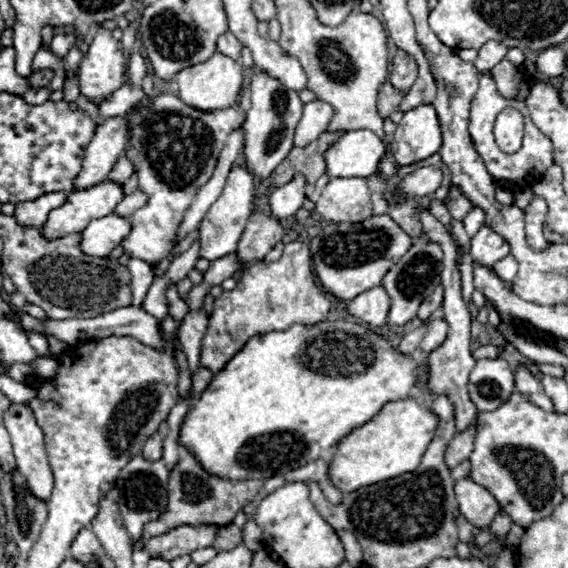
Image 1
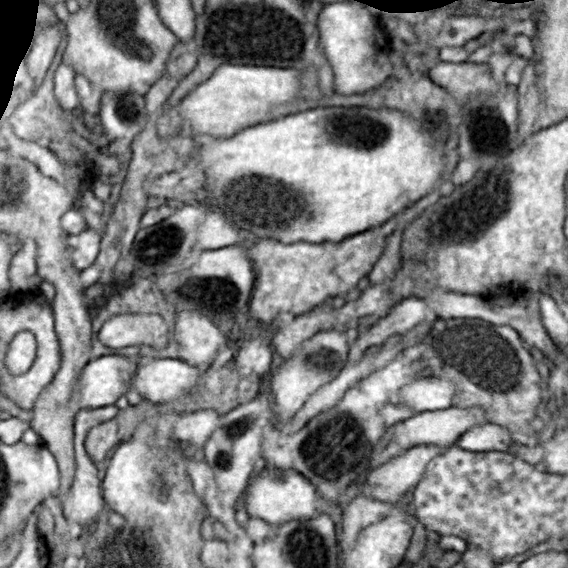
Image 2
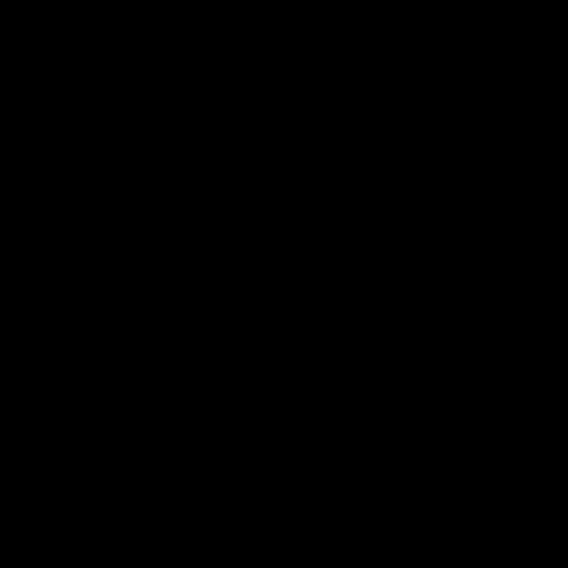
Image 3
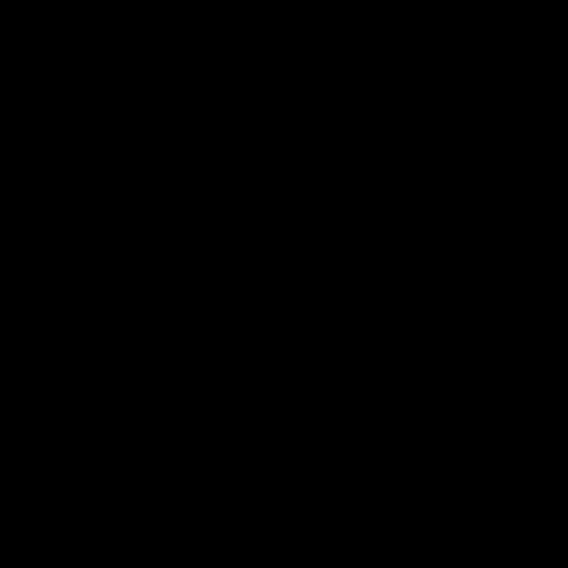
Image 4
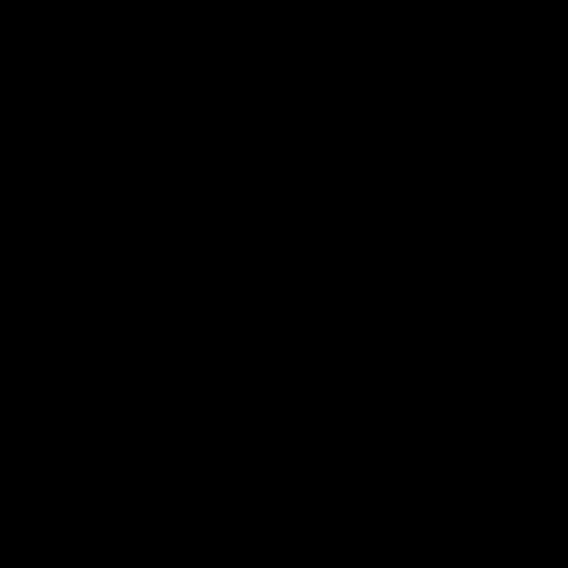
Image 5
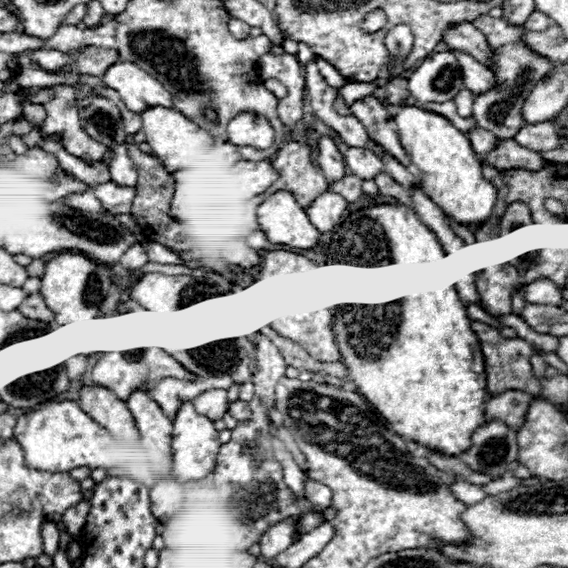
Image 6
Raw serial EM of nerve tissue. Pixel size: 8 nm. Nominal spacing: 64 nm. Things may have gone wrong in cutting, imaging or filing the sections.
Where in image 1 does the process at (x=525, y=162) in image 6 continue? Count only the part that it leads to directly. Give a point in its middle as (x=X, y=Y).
(x=461, y=445)

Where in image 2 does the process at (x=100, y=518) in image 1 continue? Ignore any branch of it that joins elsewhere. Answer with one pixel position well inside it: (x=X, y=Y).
(x=527, y=110)

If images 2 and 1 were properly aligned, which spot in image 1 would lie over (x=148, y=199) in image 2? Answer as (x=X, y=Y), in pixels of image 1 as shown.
(x=441, y=317)

